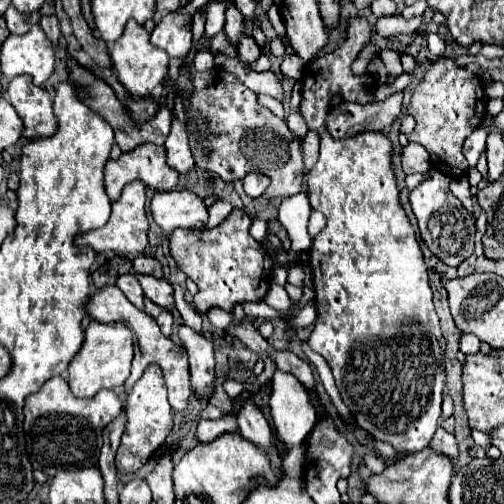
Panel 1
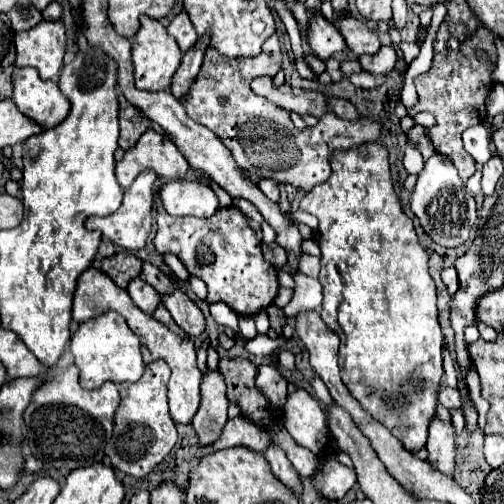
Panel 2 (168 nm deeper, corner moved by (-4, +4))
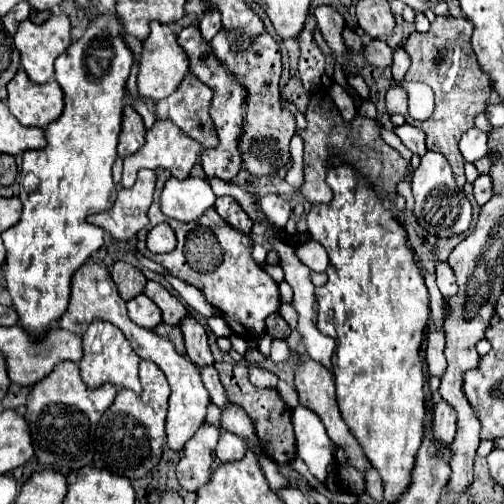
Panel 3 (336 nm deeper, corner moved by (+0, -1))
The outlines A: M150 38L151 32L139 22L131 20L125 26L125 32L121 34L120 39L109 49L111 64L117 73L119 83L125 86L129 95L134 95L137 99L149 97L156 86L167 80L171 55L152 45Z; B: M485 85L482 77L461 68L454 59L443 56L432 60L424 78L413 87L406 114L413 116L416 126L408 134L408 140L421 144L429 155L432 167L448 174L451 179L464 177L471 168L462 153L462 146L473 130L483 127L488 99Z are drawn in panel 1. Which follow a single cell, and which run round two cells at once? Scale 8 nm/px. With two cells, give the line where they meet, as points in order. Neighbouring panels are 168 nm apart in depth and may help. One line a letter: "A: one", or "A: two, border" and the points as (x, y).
A: one
B: one

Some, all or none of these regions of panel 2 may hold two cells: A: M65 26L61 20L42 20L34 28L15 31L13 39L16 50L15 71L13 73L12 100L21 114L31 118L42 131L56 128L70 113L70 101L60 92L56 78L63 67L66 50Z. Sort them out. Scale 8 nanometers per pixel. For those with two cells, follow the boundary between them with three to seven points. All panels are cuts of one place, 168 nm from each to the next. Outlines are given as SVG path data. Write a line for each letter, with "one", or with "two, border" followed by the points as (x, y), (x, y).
A: two, border (16, 68), (31, 66), (42, 79), (53, 80)

